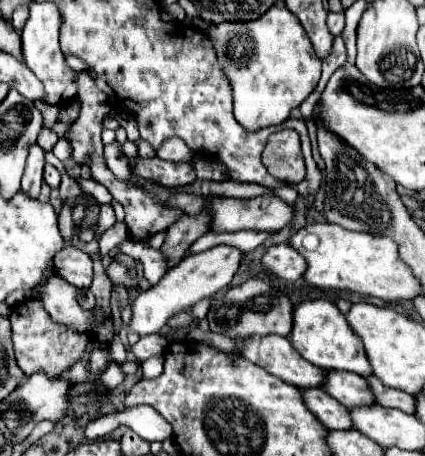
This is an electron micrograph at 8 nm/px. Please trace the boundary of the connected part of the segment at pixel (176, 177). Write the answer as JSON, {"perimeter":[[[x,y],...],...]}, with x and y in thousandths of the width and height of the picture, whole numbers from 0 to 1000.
{"perimeter":[[[318,346],[313,373],[322,382],[341,382],[341,390],[369,390],[374,399],[388,399],[398,412],[421,412],[435,404],[449,404],[464,386],[449,368],[449,355],[393,355],[374,346]]]}

